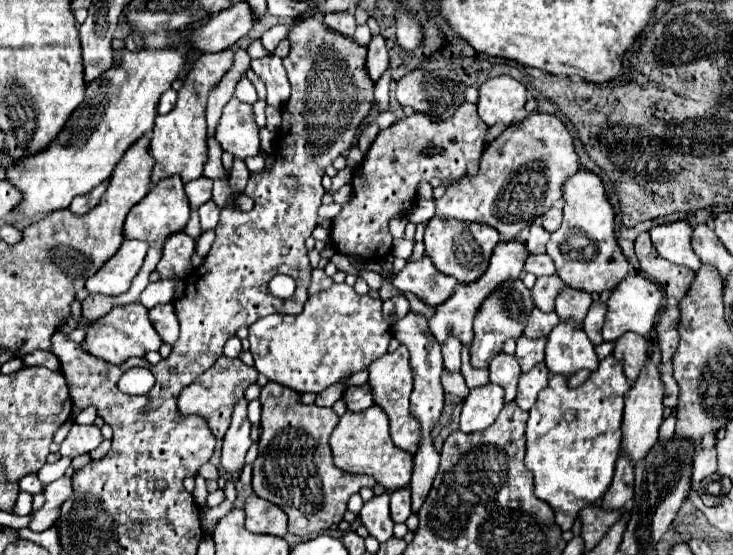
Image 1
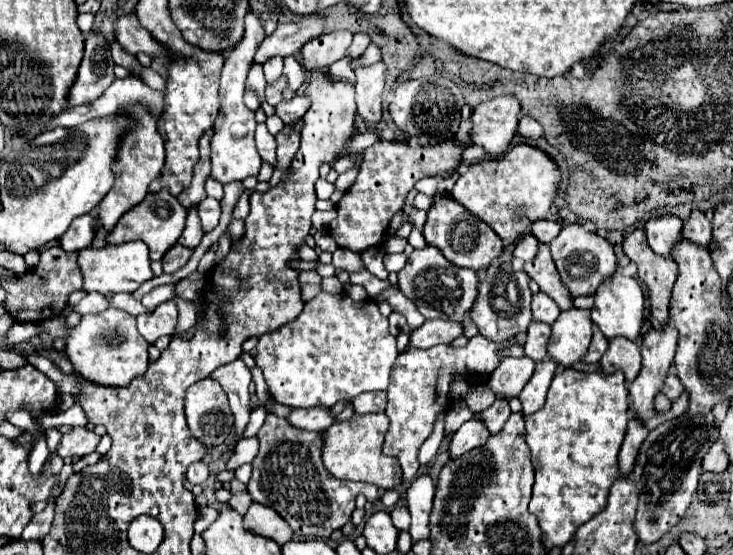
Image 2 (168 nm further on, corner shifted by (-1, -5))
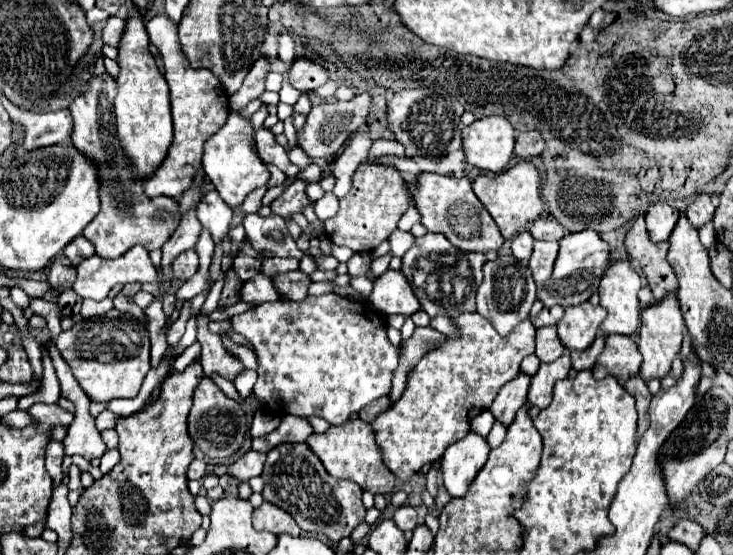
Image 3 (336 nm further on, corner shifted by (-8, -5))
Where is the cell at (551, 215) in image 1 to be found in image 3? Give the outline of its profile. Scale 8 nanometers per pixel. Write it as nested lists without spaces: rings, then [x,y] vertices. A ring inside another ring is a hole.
[[[540,217],[530,227],[530,235],[542,241],[560,241],[564,237],[564,227],[552,217]]]

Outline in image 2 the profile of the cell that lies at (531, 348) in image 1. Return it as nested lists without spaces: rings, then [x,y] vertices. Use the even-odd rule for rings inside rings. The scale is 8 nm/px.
[[[507,357],[503,363],[495,369],[495,373],[489,379],[489,389],[499,397],[519,397],[525,383],[531,379],[535,369],[535,363],[529,357]]]

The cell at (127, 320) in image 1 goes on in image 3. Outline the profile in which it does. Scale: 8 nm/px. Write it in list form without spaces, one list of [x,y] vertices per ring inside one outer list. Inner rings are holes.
[[[112,309],[108,315],[100,317],[96,321],[96,327],[88,327],[86,321],[76,321],[70,331],[60,333],[56,345],[62,353],[62,357],[66,359],[66,363],[70,365],[76,381],[80,383],[80,387],[84,389],[84,393],[92,401],[110,401],[110,399],[116,399],[116,397],[134,397],[140,391],[146,373],[150,371],[148,329],[144,329],[144,325],[140,325],[140,321],[134,319],[132,315],[118,313],[116,309]]]

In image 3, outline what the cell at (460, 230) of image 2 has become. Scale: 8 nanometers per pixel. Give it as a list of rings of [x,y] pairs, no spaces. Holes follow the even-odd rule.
[[[422,173],[418,181],[420,181],[420,189],[412,191],[414,205],[422,215],[420,223],[428,231],[442,233],[444,237],[448,237],[452,245],[456,245],[456,249],[466,251],[466,253],[488,253],[488,251],[498,251],[502,247],[504,239],[496,223],[492,221],[490,213],[480,205],[478,197],[472,193],[468,179],[442,177],[436,173]]]

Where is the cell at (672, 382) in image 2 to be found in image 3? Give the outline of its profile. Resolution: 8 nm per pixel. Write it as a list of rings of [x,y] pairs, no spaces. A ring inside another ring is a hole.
[[[676,357],[676,361],[672,363],[672,369],[670,369],[670,373],[668,373],[668,377],[664,377],[664,381],[662,381],[662,389],[668,389],[668,387],[672,387],[680,377],[682,377],[682,371],[684,371],[684,367],[682,367],[682,361]]]

